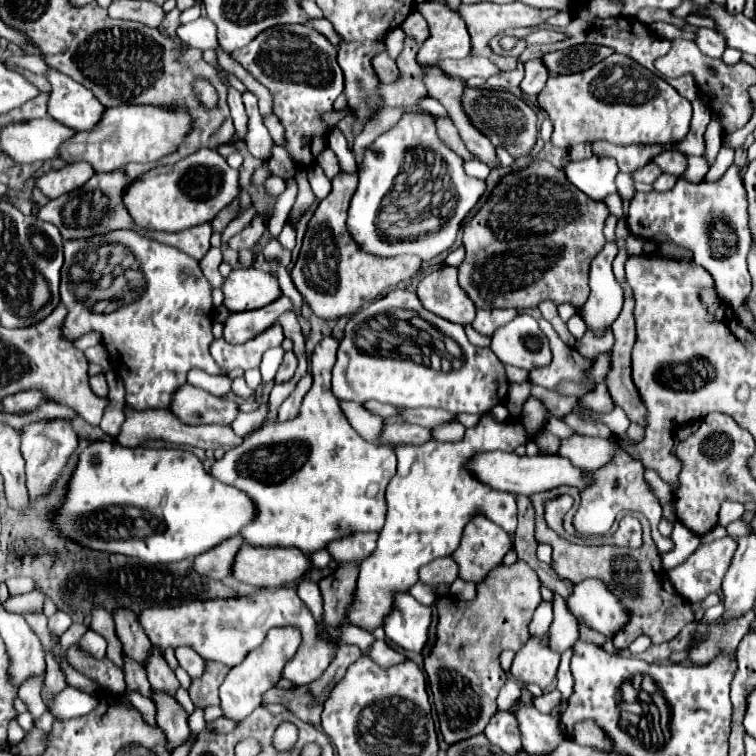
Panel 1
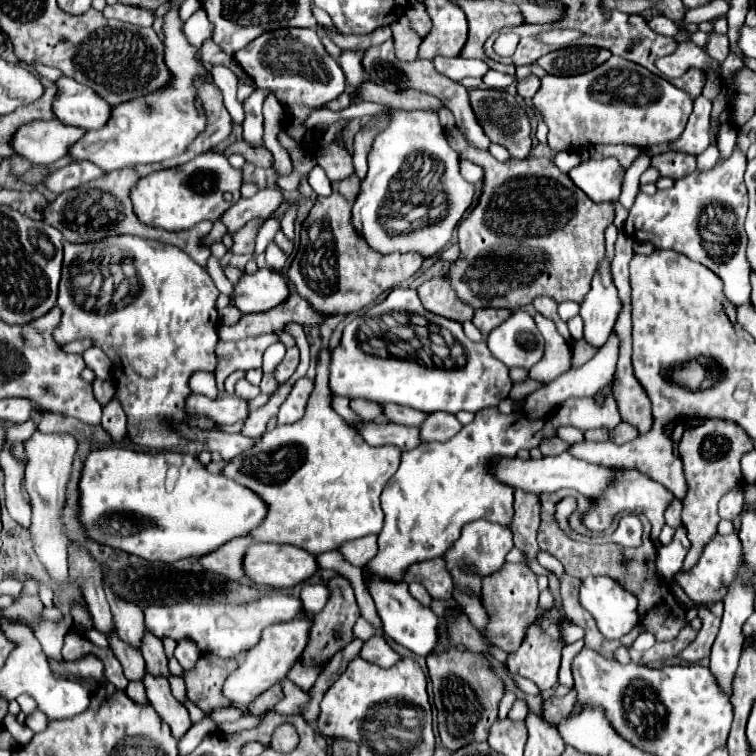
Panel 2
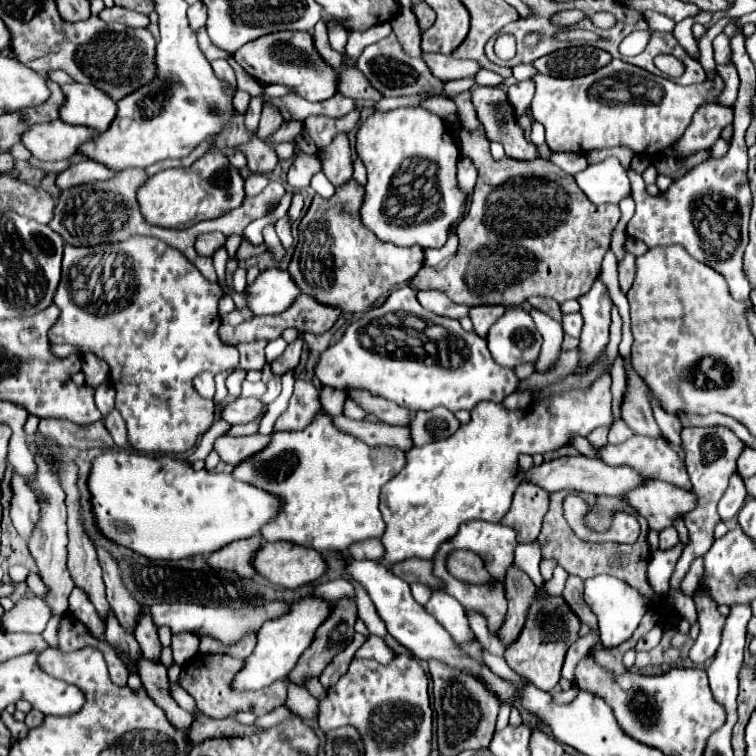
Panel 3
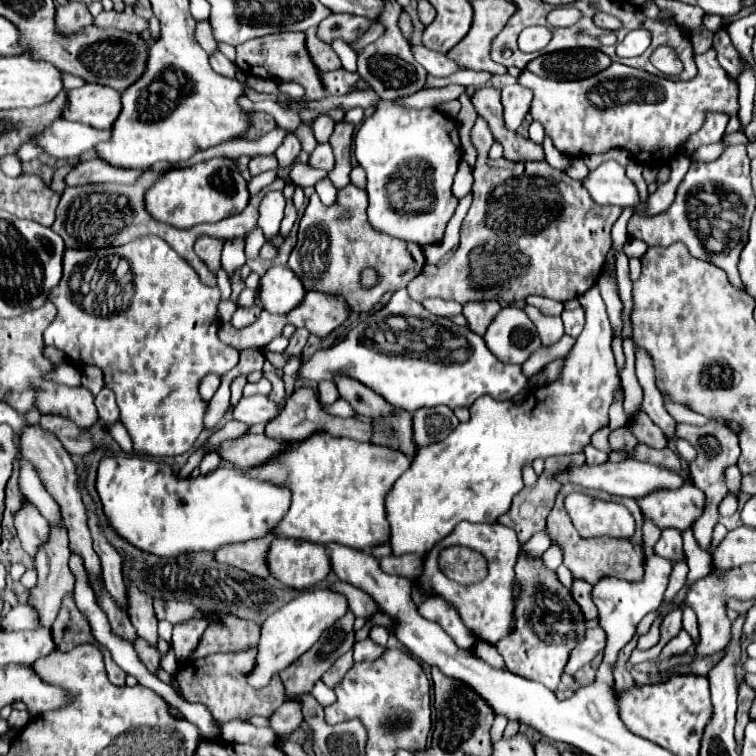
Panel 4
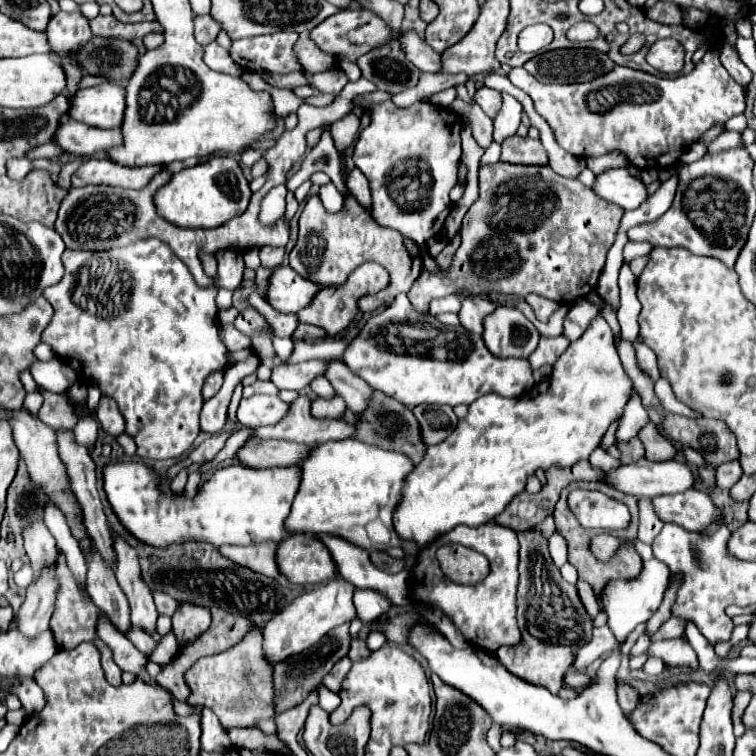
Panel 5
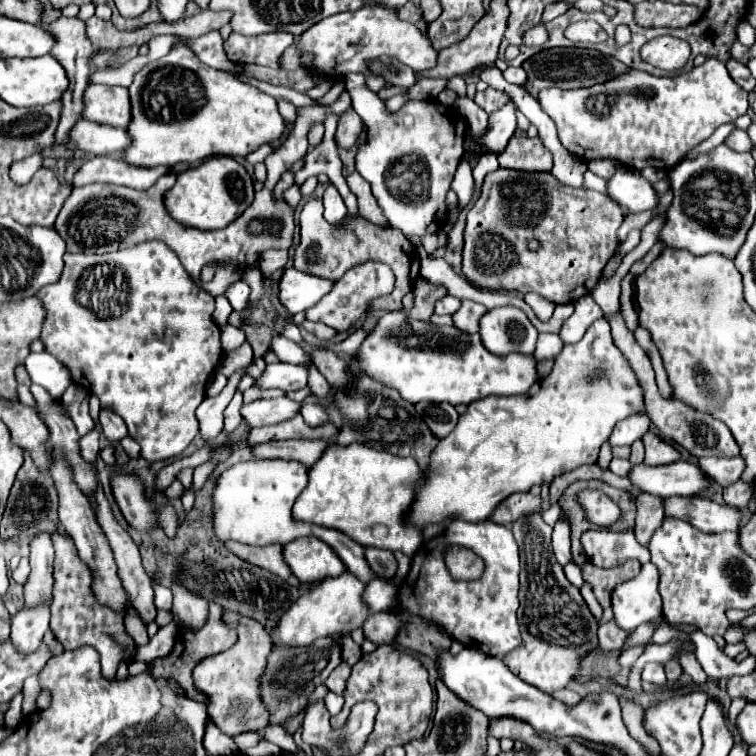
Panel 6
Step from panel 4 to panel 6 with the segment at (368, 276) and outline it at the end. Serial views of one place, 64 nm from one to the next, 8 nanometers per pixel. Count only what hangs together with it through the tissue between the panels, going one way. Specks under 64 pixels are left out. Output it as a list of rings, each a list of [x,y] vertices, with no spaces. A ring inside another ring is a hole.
[[[366,262],[366,264],[350,268],[342,276],[342,280],[338,280],[334,284],[334,290],[330,294],[326,294],[326,298],[322,298],[322,302],[312,306],[306,312],[306,316],[312,322],[324,322],[324,324],[336,328],[338,332],[346,332],[354,322],[358,322],[368,312],[370,302],[374,298],[386,296],[392,290],[394,290],[394,274],[392,274],[392,270],[382,262]]]

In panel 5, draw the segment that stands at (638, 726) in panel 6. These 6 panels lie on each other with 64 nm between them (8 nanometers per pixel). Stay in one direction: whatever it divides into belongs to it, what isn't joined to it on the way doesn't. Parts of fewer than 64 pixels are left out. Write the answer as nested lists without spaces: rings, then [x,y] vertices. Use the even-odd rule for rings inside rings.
[[[620,684],[618,686],[618,704],[620,704],[620,708],[622,708],[622,712],[624,712],[626,718],[628,718],[628,714],[632,710],[636,710],[636,702],[638,702],[638,694],[630,686]]]

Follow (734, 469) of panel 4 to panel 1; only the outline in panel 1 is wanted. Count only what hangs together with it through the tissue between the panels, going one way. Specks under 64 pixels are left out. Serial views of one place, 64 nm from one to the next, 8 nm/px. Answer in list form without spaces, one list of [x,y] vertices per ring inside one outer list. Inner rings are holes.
[[[726,500],[722,502],[720,506],[720,524],[728,524],[728,522],[734,522],[738,520],[740,516],[744,514],[744,506],[740,502],[732,502],[732,500]]]

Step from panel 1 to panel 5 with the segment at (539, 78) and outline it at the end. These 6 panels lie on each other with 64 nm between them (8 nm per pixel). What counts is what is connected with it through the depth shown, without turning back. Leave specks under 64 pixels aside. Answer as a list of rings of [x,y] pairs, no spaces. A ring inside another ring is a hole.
[[[502,94],[504,104],[498,112],[498,116],[494,118],[494,142],[502,144],[506,138],[514,136],[518,126],[520,126],[520,118],[522,118],[522,106],[516,98],[512,98],[510,94]]]

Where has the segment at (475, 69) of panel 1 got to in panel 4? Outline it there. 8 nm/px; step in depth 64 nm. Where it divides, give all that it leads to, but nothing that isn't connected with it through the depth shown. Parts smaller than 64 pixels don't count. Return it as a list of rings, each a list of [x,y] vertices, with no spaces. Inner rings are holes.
[[[412,44],[410,50],[412,50],[416,62],[418,62],[420,66],[424,66],[426,72],[432,74],[432,76],[448,76],[448,74],[460,70],[460,68],[454,66],[454,62],[450,62],[444,54],[434,52],[434,50],[430,50],[430,48],[422,46],[422,44]]]

